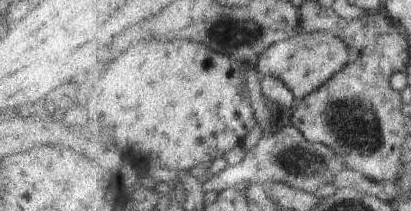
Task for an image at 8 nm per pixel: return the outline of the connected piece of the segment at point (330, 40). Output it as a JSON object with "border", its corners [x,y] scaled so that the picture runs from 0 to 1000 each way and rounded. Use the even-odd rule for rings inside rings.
{"border":[[[735,147],[727,166],[689,190],[652,232],[650,251],[630,275],[625,327],[633,360],[645,346],[693,384],[730,488],[786,412],[808,365],[852,318],[849,265],[849,218],[808,152]]]}

